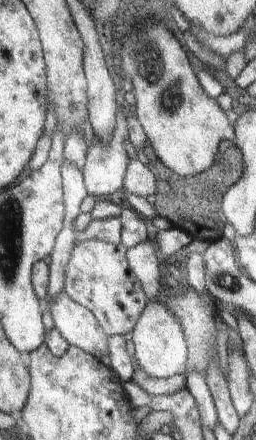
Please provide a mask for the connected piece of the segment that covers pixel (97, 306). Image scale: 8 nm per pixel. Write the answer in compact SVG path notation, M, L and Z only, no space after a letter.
M89 238L78 242L66 269L65 291L96 317L107 335L133 333L141 314L150 303L143 286L129 265L125 244Z

